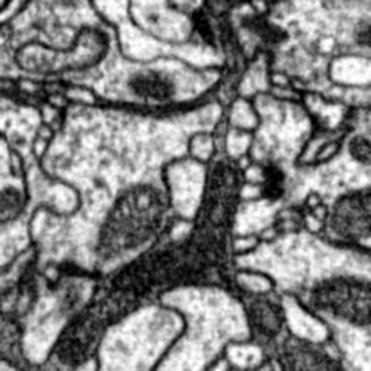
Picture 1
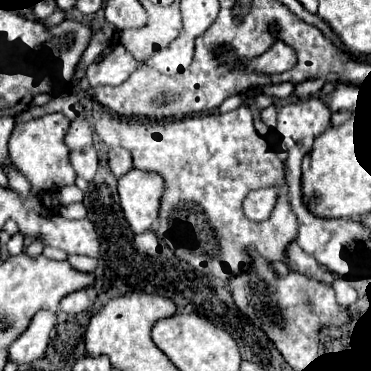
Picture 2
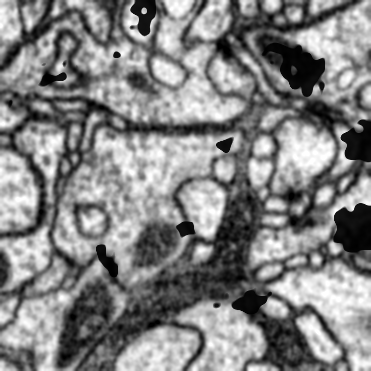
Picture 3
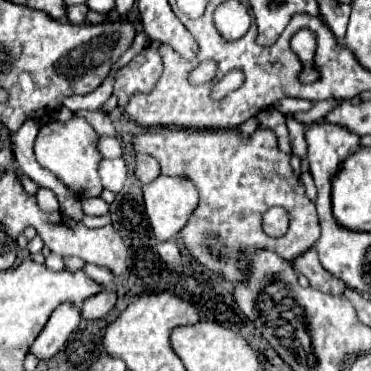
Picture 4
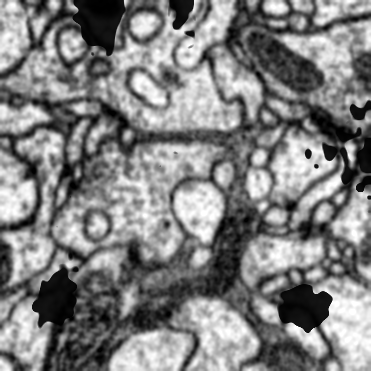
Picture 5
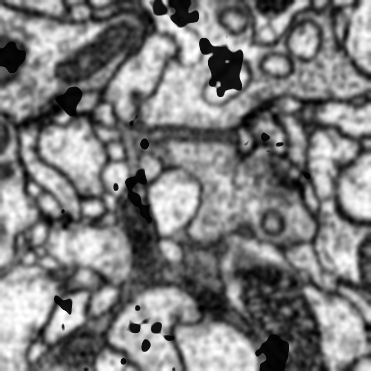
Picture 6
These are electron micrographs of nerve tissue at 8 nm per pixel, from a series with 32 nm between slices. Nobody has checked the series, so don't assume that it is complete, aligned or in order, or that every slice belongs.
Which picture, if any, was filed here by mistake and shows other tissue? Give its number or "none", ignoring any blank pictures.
none

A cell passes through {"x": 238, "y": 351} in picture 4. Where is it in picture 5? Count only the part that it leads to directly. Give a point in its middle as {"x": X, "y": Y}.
{"x": 144, "y": 366}

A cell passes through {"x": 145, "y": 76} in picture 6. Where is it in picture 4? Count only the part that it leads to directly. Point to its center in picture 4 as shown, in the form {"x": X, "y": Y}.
{"x": 141, "y": 74}

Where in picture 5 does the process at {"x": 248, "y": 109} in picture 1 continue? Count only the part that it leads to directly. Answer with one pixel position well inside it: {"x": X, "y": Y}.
{"x": 259, "y": 157}

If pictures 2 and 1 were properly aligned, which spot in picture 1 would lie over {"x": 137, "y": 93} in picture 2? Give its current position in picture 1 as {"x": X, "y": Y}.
{"x": 179, "y": 79}

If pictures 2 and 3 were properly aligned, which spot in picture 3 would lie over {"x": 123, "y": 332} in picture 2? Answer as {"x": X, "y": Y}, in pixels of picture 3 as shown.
{"x": 230, "y": 341}

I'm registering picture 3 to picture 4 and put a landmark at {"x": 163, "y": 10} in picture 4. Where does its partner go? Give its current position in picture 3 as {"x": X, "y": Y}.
{"x": 207, "y": 10}

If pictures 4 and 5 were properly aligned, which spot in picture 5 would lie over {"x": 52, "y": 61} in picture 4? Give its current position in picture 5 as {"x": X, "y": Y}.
{"x": 323, "y": 71}

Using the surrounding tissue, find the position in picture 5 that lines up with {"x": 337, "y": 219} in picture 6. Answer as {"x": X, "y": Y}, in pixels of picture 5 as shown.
{"x": 33, "y": 220}

